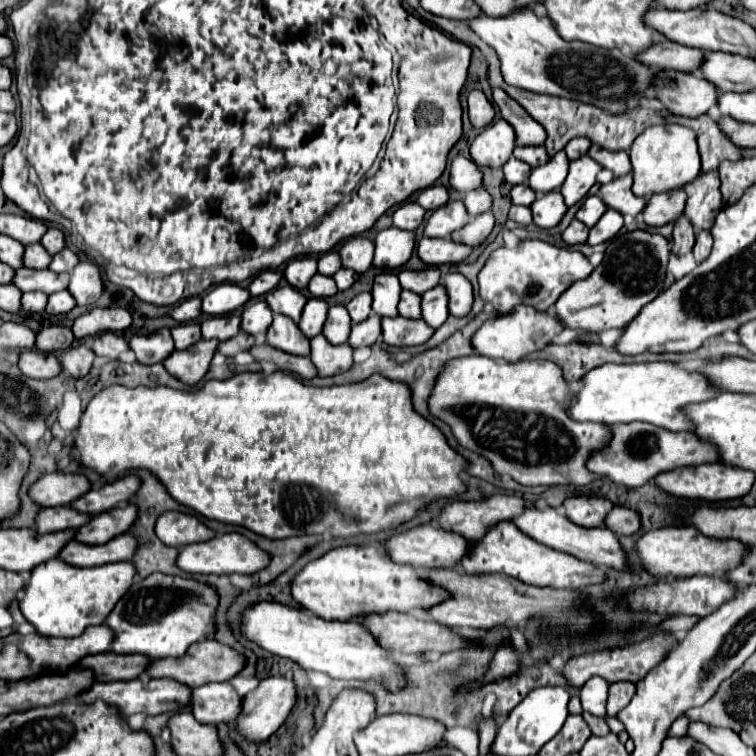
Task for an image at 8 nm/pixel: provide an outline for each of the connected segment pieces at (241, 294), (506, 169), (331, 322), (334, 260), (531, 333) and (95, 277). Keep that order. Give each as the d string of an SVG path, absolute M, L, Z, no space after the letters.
M221 283L211 287L203 295L203 313L207 315L225 315L239 307L243 307L249 301L249 291L233 285L233 283Z
M511 157L505 165L503 165L503 175L505 175L505 181L511 183L511 185L519 185L519 183L525 183L527 177L529 177L529 171L531 167L515 157Z
M333 305L329 307L327 321L323 325L323 335L327 337L329 343L341 345L347 341L351 331L351 317L343 305Z
M329 251L319 257L319 273L321 275L335 275L335 271L341 269L341 261L337 251Z
M515 307L511 315L499 315L493 319L487 319L473 335L473 347L479 355L491 357L491 359L505 359L505 361L519 361L527 353L539 351L541 347L547 347L551 339L561 333L563 327L557 323L557 317L551 313L539 313L533 307Z
M79 261L77 267L71 271L71 281L67 289L75 297L79 307L95 303L103 291L99 267L91 261Z

